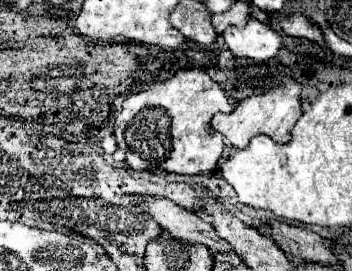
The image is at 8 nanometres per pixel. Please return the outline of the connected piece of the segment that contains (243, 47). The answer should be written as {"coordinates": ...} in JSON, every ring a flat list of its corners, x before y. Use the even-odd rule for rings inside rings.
{"coordinates":[[249,17,245,27,225,29,223,39,235,57,247,57,253,61,267,61,275,57,281,47,281,35,255,17]]}

